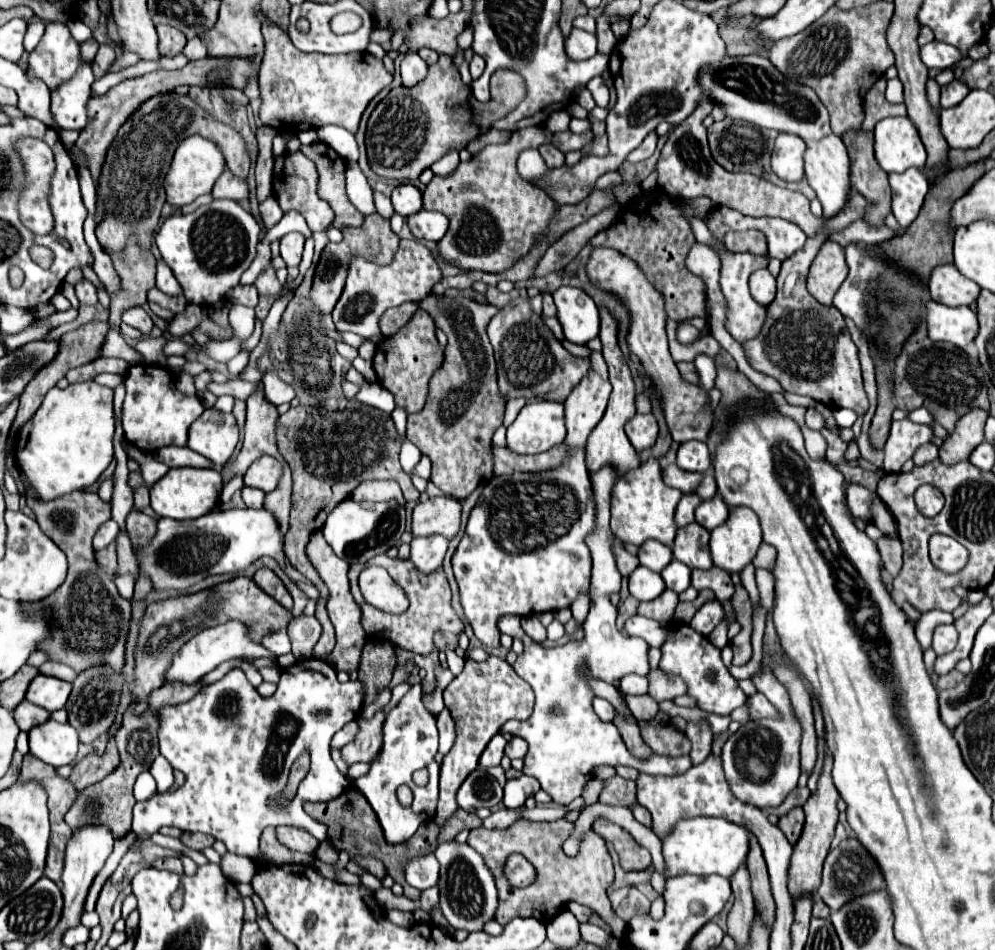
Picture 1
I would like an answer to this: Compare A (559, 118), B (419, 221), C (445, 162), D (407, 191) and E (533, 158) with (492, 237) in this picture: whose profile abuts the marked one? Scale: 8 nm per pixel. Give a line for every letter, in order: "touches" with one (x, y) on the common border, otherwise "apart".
A: touches (549, 130)
B: touches (442, 214)
C: touches (448, 173)
D: touches (422, 200)
E: touches (517, 166)

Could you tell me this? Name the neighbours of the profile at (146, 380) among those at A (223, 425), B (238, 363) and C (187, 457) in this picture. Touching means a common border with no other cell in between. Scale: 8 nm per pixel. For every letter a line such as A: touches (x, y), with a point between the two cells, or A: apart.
A: touches (191, 424)
B: apart
C: touches (170, 445)

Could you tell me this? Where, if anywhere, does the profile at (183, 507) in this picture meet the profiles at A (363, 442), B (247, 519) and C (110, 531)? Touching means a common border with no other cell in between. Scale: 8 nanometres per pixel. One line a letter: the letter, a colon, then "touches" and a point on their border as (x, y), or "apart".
A: apart
B: touches (190, 519)
C: apart

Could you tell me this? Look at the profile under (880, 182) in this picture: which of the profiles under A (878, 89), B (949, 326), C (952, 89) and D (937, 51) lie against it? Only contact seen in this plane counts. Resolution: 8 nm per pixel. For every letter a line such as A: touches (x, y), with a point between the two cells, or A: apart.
A: touches (866, 130)
B: apart
C: apart
D: apart

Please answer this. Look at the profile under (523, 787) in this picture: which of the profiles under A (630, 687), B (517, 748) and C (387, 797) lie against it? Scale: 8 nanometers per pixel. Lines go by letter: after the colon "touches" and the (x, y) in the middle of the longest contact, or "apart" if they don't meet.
A: apart
B: apart
C: apart

